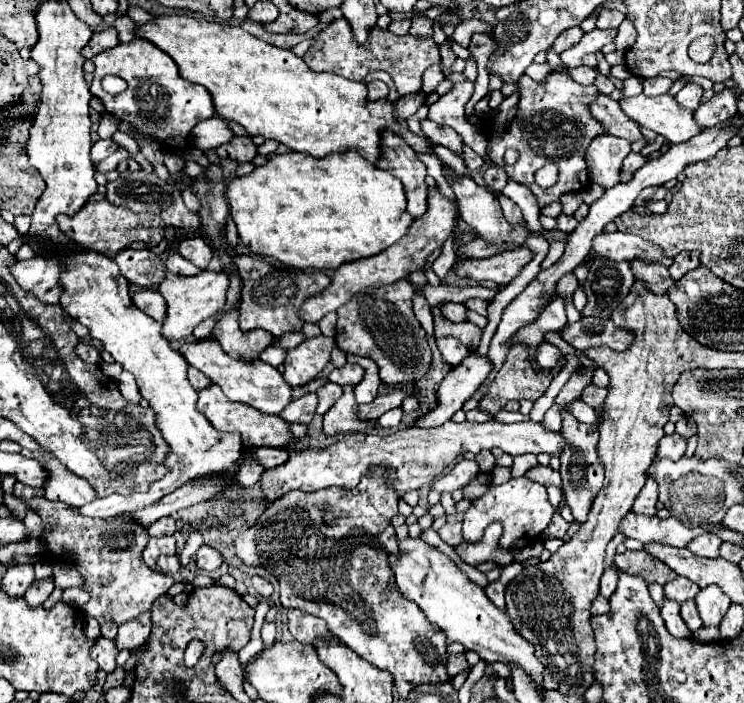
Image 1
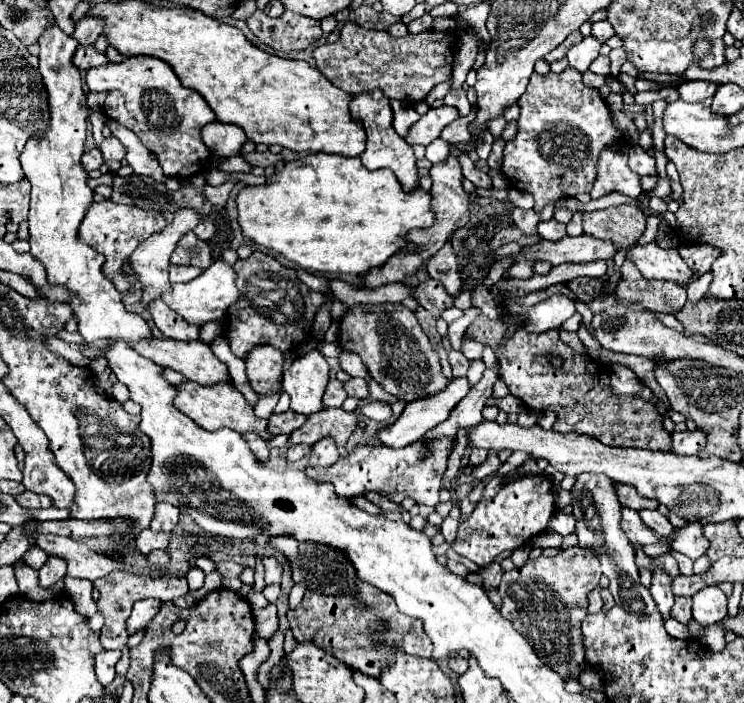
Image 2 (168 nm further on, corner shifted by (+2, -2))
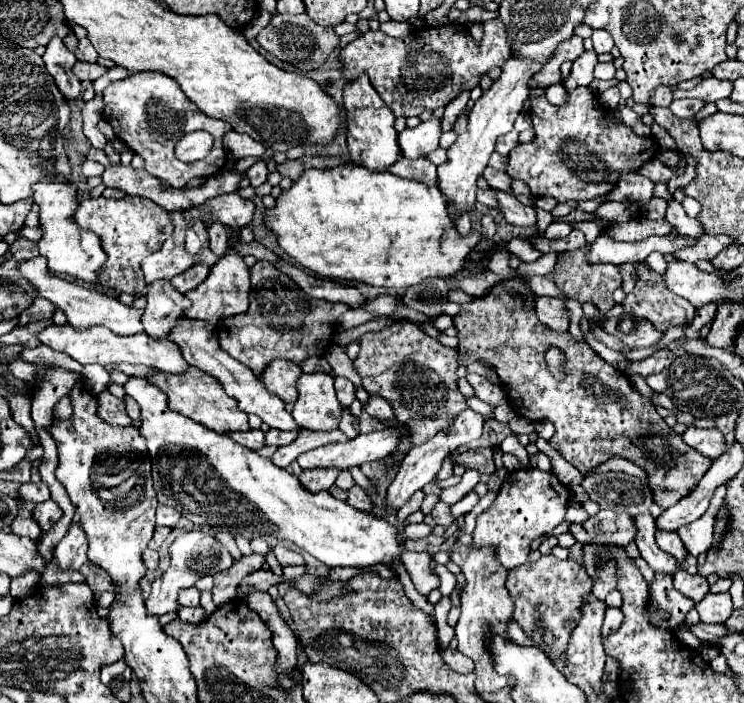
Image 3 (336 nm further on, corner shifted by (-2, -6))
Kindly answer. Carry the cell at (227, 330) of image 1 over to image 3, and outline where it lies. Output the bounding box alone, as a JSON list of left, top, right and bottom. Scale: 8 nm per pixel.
[263,361,301,403]

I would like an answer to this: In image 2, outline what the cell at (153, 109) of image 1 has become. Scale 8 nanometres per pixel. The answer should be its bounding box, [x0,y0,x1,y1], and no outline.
[85,57,215,179]

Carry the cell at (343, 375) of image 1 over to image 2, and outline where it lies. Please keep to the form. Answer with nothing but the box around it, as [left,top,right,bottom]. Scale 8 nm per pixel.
[345,377,369,399]

